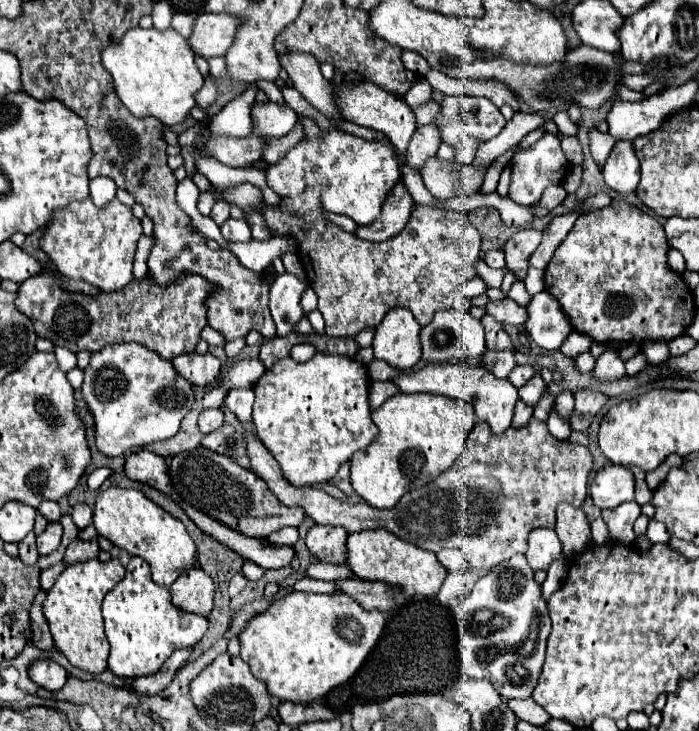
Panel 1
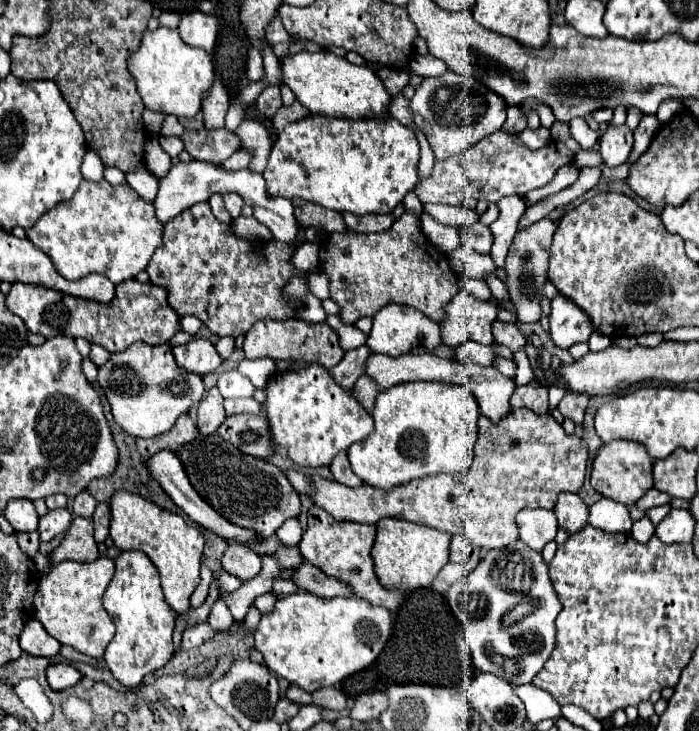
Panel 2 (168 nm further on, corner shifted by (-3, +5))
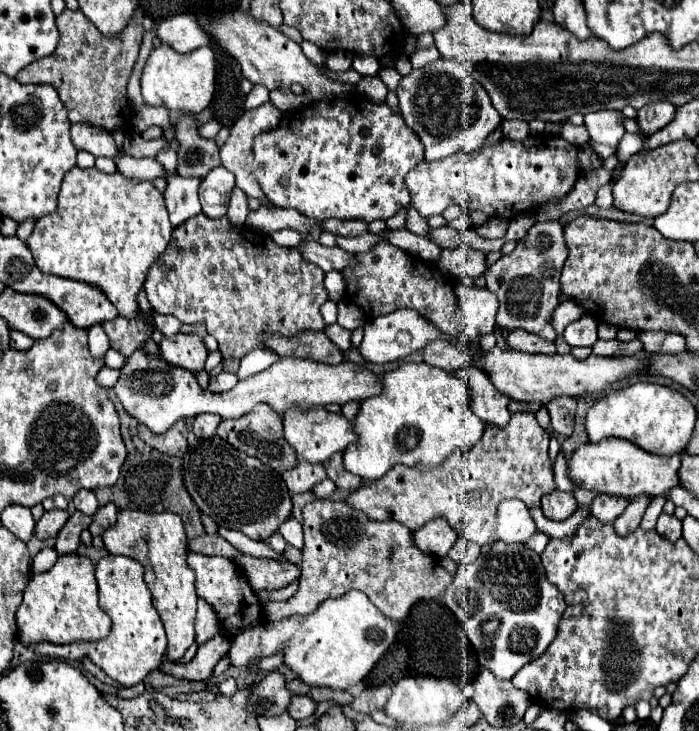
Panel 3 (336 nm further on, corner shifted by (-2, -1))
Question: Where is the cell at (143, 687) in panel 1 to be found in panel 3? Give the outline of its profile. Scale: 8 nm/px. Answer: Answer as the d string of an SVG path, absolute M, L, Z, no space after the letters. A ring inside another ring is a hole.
M120 510L118 522L102 534L104 548L110 554L124 554L144 566L144 582L152 594L152 604L166 628L168 656L178 660L194 644L196 620L196 588L194 572L186 568L186 532L182 520L174 512L148 514L140 510Z

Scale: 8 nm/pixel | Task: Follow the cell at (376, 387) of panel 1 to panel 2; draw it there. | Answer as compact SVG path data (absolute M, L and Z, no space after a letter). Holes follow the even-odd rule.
M363 374L363 376L355 382L355 386L353 386L353 394L357 396L357 400L363 404L363 408L365 408L367 412L373 410L375 398L377 398L377 394L381 392L381 388L375 386L375 384L377 384L377 382L375 382L371 376L367 378L367 374Z

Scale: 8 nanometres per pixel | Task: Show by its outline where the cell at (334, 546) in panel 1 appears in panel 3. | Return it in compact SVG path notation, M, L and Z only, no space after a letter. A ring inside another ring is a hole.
M314 500L304 506L302 514L306 542L302 548L300 588L286 602L266 602L266 620L310 614L324 598L336 598L348 590L364 592L388 618L404 620L418 600L440 596L452 582L452 574L442 568L440 558L416 548L412 530L394 520L372 520L344 500Z

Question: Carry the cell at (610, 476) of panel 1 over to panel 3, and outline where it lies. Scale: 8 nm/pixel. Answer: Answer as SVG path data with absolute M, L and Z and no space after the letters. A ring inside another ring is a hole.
M606 438L596 444L586 442L578 446L570 458L568 476L572 482L576 482L584 490L592 490L596 494L624 496L626 500L632 500L642 492L650 496L660 496L660 494L666 494L670 488L678 486L680 466L682 466L680 454L656 456L656 454L644 452L642 448L636 448L636 444L628 440Z

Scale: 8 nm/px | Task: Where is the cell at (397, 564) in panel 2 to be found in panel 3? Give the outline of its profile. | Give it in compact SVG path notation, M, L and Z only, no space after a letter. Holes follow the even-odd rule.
M434 518L426 522L418 532L414 532L416 546L432 556L444 558L452 544L456 542L458 534L450 528L450 524L444 518Z

